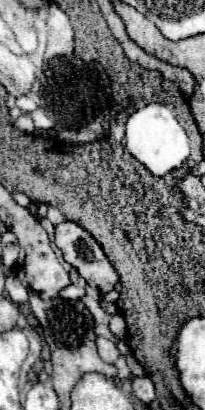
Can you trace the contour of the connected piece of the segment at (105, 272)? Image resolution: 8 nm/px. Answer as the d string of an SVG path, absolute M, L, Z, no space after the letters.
M67 220L55 226L55 244L63 252L63 258L75 266L85 282L101 292L109 292L119 282L119 276L105 256L97 240L79 224Z

